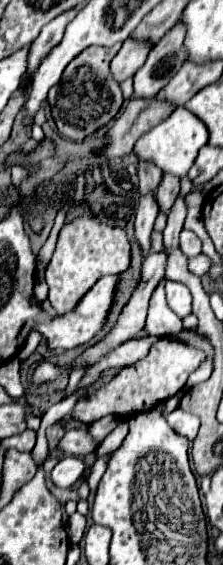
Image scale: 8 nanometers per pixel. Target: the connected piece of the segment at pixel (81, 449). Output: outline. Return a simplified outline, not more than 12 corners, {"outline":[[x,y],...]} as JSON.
{"outline":[[74,428],[58,442],[66,456],[86,456],[96,442],[86,428]]}

